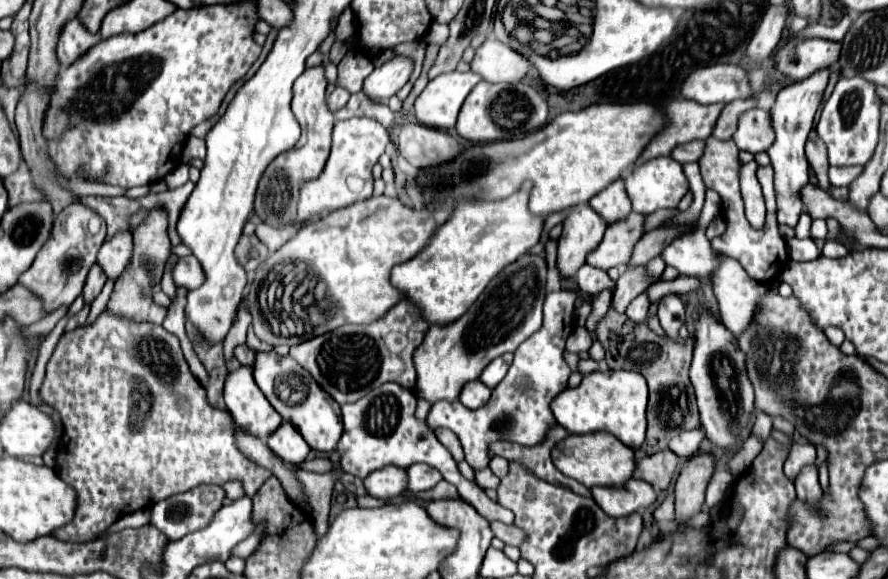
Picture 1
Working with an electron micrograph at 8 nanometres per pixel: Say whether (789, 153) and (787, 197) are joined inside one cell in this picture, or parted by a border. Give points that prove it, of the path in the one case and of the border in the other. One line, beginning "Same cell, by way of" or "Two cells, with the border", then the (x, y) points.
Same cell, by way of (783, 172)

